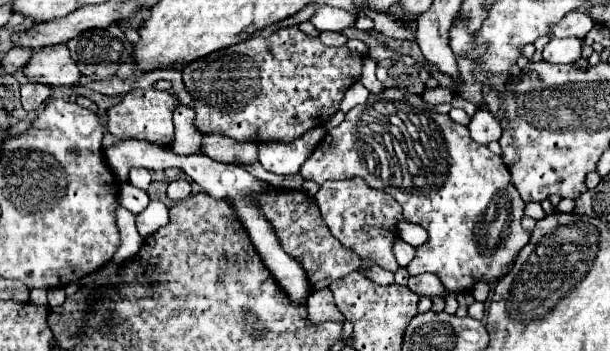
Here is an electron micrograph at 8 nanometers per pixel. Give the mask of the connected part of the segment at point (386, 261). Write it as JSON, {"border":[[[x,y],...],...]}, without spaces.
{"border":[[[346,179],[346,181],[326,181],[318,193],[314,195],[316,205],[330,229],[330,233],[348,249],[352,249],[358,257],[370,259],[386,271],[396,271],[398,263],[392,253],[392,245],[398,239],[396,223],[402,219],[402,207],[394,203],[394,199],[386,197],[382,191],[374,191],[366,187],[362,179]]]}

